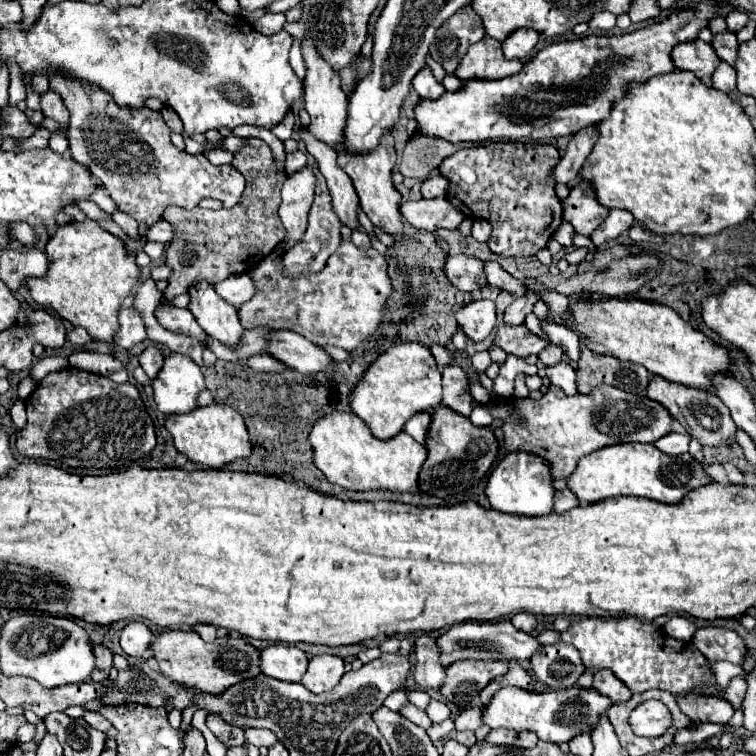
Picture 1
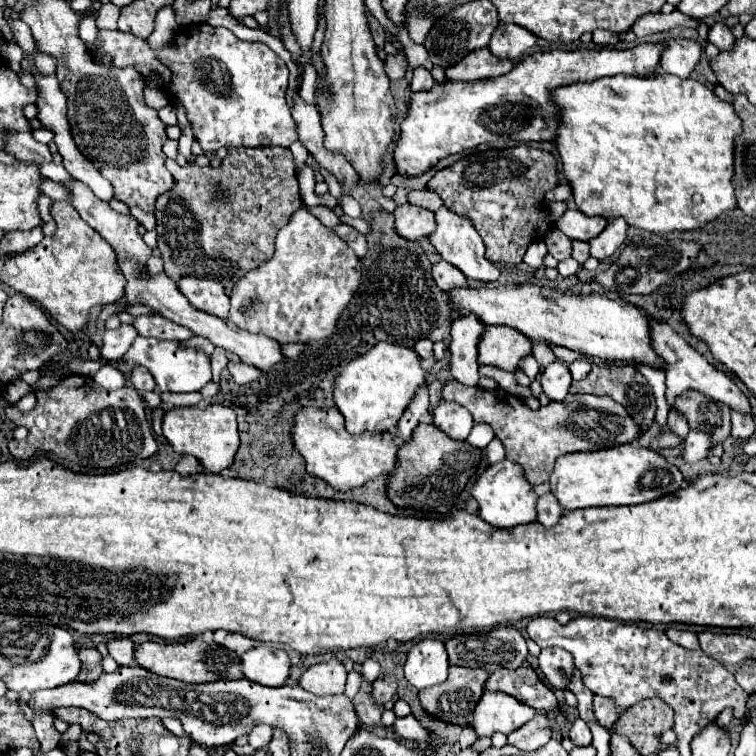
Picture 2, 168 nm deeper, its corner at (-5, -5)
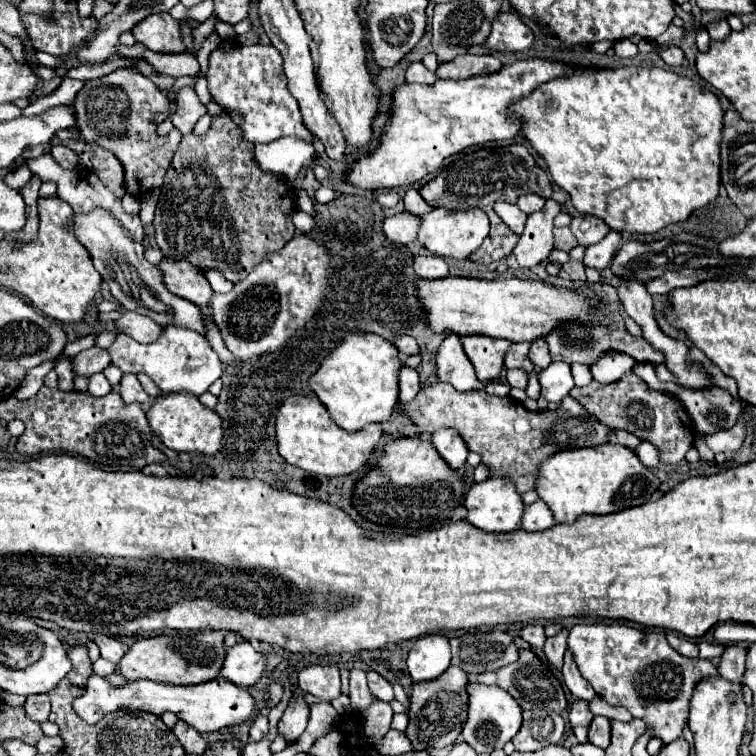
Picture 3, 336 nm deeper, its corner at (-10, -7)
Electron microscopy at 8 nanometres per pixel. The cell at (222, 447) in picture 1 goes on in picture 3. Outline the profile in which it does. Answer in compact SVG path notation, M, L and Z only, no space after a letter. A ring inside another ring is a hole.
M166 393L156 399L156 403L146 411L148 423L156 435L160 435L162 443L174 451L186 453L202 453L202 455L218 455L222 447L224 429L220 415L198 401L196 395L188 393Z

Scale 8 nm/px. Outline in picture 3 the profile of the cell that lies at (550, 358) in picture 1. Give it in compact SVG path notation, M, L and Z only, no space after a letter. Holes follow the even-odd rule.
M536 339L536 343L530 345L530 359L536 367L548 367L552 363L550 359L550 351L548 351L548 343L544 339Z

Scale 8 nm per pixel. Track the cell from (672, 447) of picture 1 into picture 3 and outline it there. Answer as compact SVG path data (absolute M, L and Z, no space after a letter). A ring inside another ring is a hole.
M738 421L732 429L728 431L720 431L720 433L712 433L712 435L698 435L698 439L702 439L706 443L708 449L712 449L714 453L734 453L740 449L742 441L744 441L744 435L746 435L746 429L744 429L744 423Z

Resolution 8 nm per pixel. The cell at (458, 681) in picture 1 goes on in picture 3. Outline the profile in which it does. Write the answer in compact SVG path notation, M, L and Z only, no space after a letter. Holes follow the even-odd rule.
M450 665L440 679L434 679L432 683L412 685L410 711L408 711L410 725L406 729L406 735L412 739L414 749L446 747L460 737L464 723L468 719L468 689L466 689L468 683L470 683L468 675L460 667Z

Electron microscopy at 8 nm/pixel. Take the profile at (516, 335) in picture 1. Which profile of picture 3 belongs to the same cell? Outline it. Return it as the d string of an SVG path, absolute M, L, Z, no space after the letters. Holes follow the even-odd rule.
M468 335L462 337L464 351L468 353L468 359L476 367L476 375L480 381L492 381L498 379L504 369L504 355L510 349L508 339L488 339L480 335Z

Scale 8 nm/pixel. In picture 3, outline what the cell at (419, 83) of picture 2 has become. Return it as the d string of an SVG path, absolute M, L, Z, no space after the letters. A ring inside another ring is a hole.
M412 63L406 71L406 81L408 83L424 83L424 85L432 85L436 81L436 75L430 73L422 63Z

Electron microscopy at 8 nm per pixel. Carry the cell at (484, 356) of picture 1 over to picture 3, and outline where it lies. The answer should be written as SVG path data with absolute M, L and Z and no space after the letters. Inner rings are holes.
M508 371L506 373L506 379L508 379L508 385L510 387L518 387L518 389L526 389L528 385L528 373L526 371Z

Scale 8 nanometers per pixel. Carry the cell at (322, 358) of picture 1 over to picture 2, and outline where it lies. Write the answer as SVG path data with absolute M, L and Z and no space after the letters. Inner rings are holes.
M117 257L117 269L119 273L127 279L127 285L125 285L125 301L129 305L133 303L141 303L141 305L147 305L149 309L153 309L155 313L159 313L161 317L177 323L177 325L183 325L187 329L193 331L193 335L199 335L199 337L205 337L209 339L213 345L217 347L223 347L235 355L241 357L243 363L249 363L257 369L269 369L273 367L275 363L283 361L285 357L281 355L281 343L265 337L265 335L253 335L253 333L247 333L243 329L239 329L235 323L231 323L229 319L221 319L221 317L215 317L215 315L209 315L209 313L203 313L195 307L191 307L191 303L187 301L187 297L177 289L175 281L171 281L165 273L149 273L145 271L145 277L143 279L137 279L139 287L137 287L137 293L135 293L135 261L133 259L121 259Z

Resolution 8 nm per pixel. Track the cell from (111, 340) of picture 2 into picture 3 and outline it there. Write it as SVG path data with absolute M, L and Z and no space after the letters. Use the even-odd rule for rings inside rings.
M90 347L74 357L74 371L78 375L94 375L104 371L110 363L110 353L104 347Z

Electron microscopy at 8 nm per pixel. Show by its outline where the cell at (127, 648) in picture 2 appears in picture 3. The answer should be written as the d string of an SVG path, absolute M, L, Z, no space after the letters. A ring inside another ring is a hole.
M98 635L94 639L94 643L100 647L100 653L104 659L112 661L114 665L118 665L126 653L126 647L118 641L118 639L112 639L112 637L106 637L106 635Z

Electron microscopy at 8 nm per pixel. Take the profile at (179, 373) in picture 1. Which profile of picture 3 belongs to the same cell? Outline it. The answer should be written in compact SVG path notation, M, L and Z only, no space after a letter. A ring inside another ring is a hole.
M164 327L164 333L158 341L142 345L128 335L118 335L114 345L108 347L112 355L112 363L118 365L124 373L144 373L148 375L164 393L170 391L188 391L196 397L208 391L208 387L220 377L222 363L216 351L210 347L208 339L196 331L180 329L180 327Z

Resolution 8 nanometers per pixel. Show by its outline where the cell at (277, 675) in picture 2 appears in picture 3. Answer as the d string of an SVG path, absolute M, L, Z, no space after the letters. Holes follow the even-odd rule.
M242 641L226 651L224 671L220 675L244 689L250 689L266 675L266 657L248 641Z

